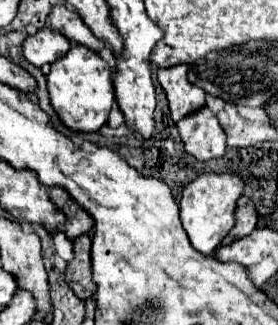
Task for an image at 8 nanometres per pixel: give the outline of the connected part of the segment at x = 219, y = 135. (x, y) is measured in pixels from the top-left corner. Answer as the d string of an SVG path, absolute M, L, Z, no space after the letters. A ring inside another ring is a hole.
M203 108L201 112L177 122L177 130L183 142L183 150L189 156L207 162L225 154L225 132L209 108Z

